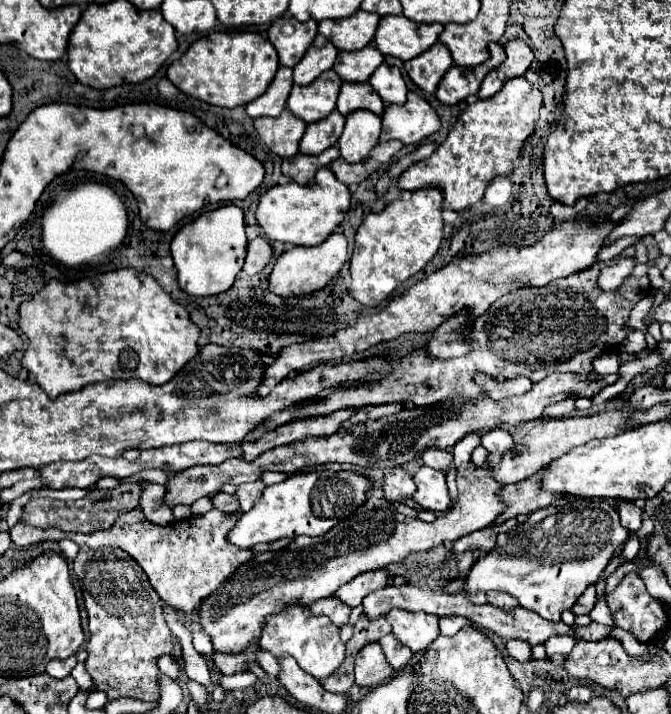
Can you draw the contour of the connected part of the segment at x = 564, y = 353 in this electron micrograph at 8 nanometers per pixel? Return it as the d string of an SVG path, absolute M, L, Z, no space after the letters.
M598 263L594 271L576 273L566 279L552 281L546 287L510 291L494 301L490 309L474 321L472 353L454 361L430 361L430 357L426 357L426 349L416 349L404 359L398 359L394 369L380 379L336 391L298 411L278 413L278 421L268 425L266 431L292 419L306 419L310 415L318 417L338 409L358 409L362 405L414 403L418 407L428 407L444 401L474 401L484 397L482 389L472 381L474 371L486 371L492 377L504 379L526 375L532 383L542 381L550 373L588 373L592 371L592 359L598 357L598 353L606 353L608 347L622 343L628 333L634 331L632 327L626 327L630 311L644 295L650 293L648 275L644 273L644 277L636 279L636 269L616 293L602 293L596 285L596 277Z

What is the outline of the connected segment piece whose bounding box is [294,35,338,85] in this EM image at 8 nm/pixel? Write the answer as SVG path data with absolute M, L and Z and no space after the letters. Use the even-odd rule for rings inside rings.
M316 35L314 43L308 47L300 63L294 67L294 83L296 85L310 85L320 73L332 69L338 49L322 35Z

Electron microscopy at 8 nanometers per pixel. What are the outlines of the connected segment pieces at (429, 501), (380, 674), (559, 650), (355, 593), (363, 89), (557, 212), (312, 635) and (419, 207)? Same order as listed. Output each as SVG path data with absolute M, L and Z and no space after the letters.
M422 467L416 475L416 493L412 499L422 507L430 511L446 511L450 505L450 495L448 495L448 485L446 485L446 473Z
M368 643L358 651L354 671L356 671L356 683L360 687L370 687L370 689L390 681L396 675L396 671L390 669L382 653L382 647L378 643Z
M554 635L544 643L544 647L546 647L548 657L558 657L558 655L570 653L574 643L576 643L574 635Z
M378 569L374 573L362 573L362 577L354 577L354 581L342 585L338 589L338 593L334 593L334 597L338 597L340 601L344 601L350 607L356 607L362 603L362 599L368 593L384 589L390 579L392 579L392 575L386 569Z
M342 83L336 109L342 115L350 115L352 111L358 111L358 109L368 109L376 115L382 115L384 103L378 97L378 93L370 89L370 83Z
M580 197L574 205L554 203L554 205L550 207L550 213L552 213L552 217L554 217L554 219L558 219L558 221L566 221L566 219L574 217L576 213L580 213L582 209L586 209L586 205L588 205L588 199L586 199L586 197Z
M306 607L286 609L286 613L280 613L280 617L270 617L270 621L266 621L264 625L260 647L270 651L276 659L284 655L294 657L298 665L318 681L330 677L330 673L334 673L342 665L346 653L344 643L340 641L338 627L328 617L314 617L312 613L306 613Z
M418 189L410 201L392 201L380 213L368 213L356 231L350 261L350 295L362 305L380 305L398 283L422 271L436 255L442 241L442 193L438 189Z

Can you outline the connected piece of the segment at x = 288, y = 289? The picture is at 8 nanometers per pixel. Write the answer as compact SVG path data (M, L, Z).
M332 233L322 245L316 245L316 247L294 247L290 251L284 251L274 263L268 289L270 293L280 297L316 293L324 289L326 283L340 273L346 257L348 257L348 243L342 233Z

